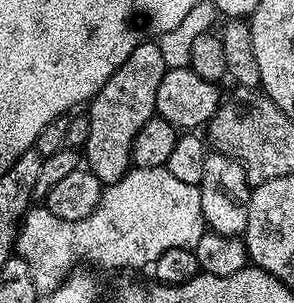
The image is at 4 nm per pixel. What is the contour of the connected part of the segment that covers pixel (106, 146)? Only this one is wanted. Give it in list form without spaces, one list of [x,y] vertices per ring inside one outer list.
[[[159,42],[140,43],[138,49],[134,49],[134,53],[126,57],[124,64],[114,73],[114,77],[110,77],[110,81],[106,81],[106,85],[102,85],[99,93],[87,104],[86,114],[90,121],[90,137],[86,137],[82,155],[83,158],[84,155],[88,158],[87,166],[95,172],[102,184],[117,183],[124,176],[124,172],[129,170],[132,162],[132,142],[138,129],[142,129],[142,125],[146,125],[146,121],[150,121],[156,115],[158,85],[162,85],[162,77],[167,70],[169,68],[166,61],[162,61]]]

